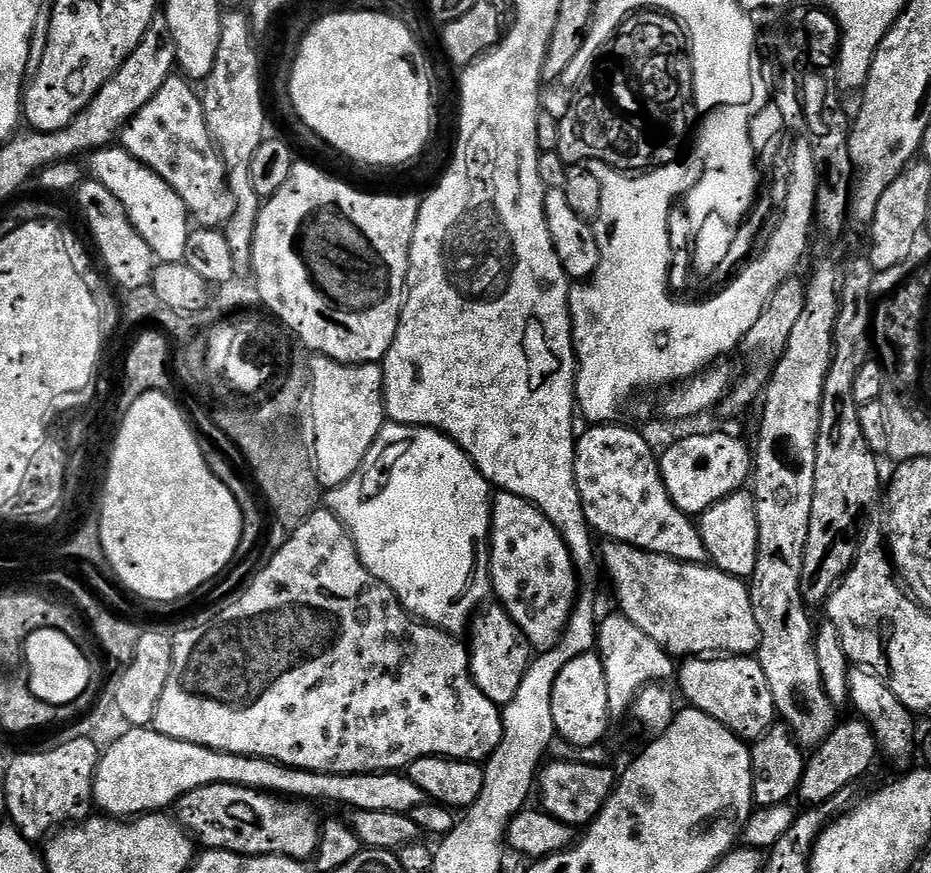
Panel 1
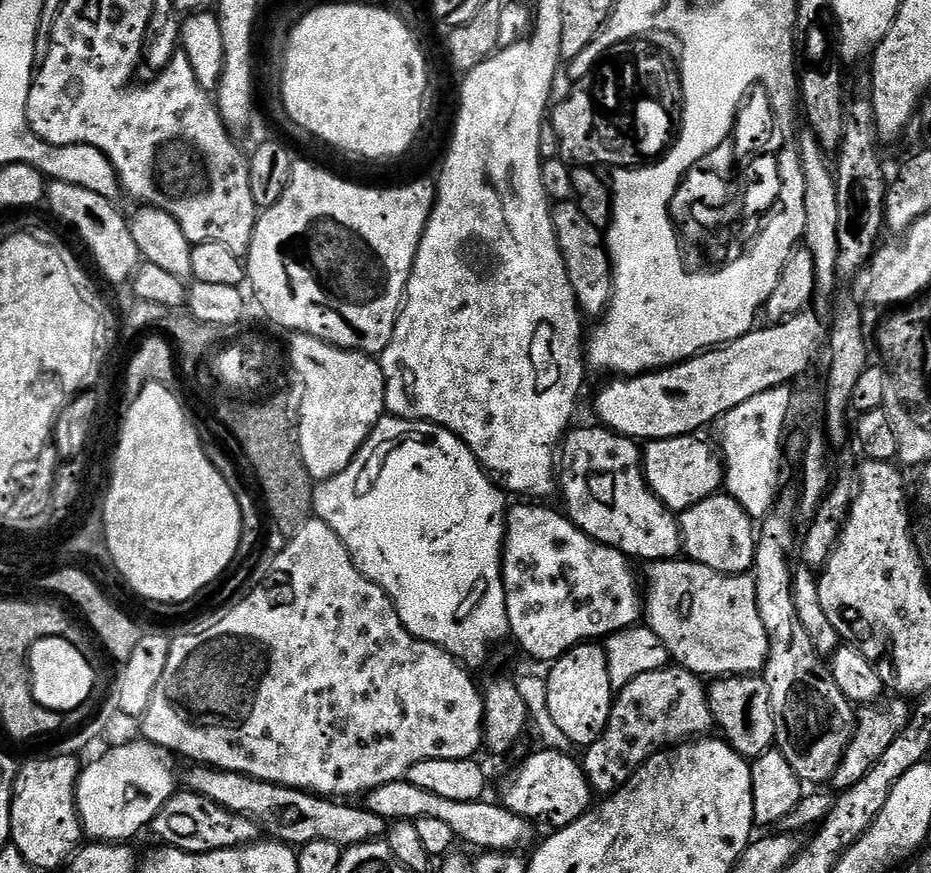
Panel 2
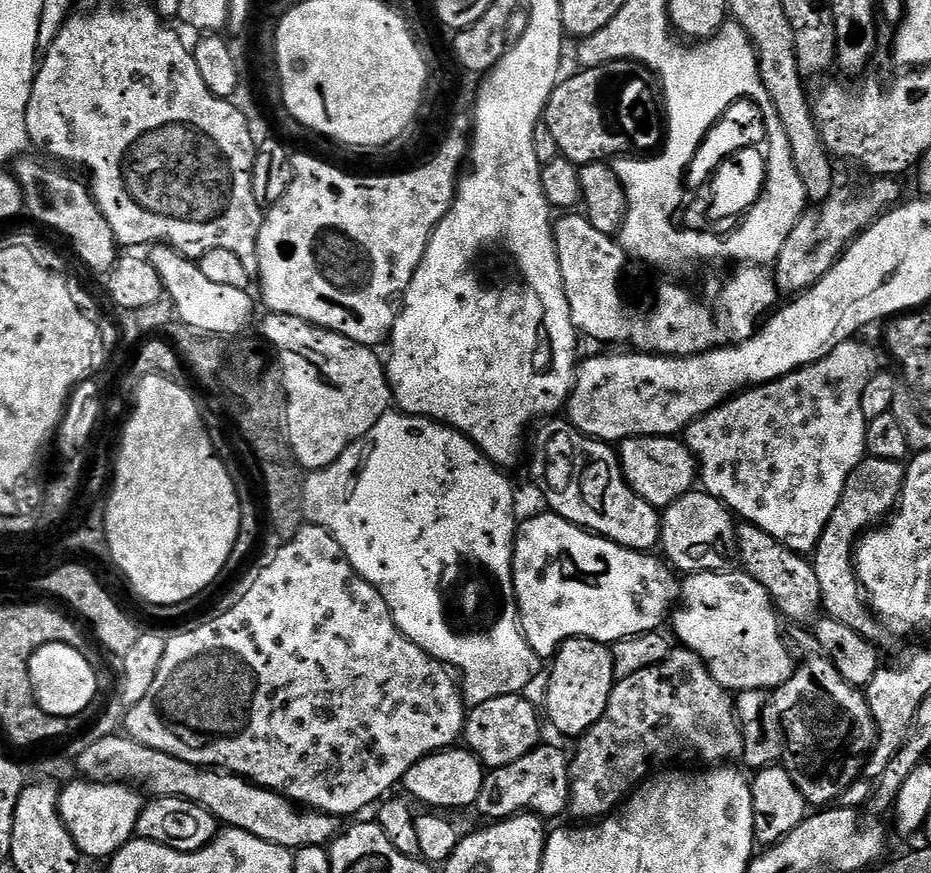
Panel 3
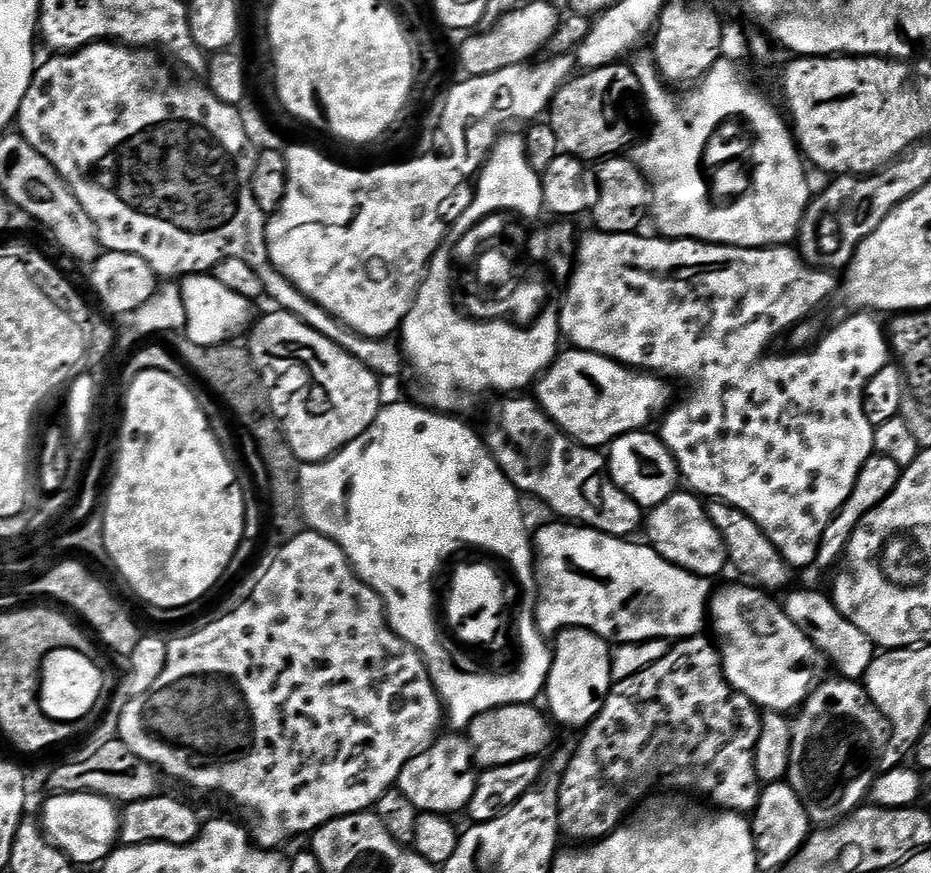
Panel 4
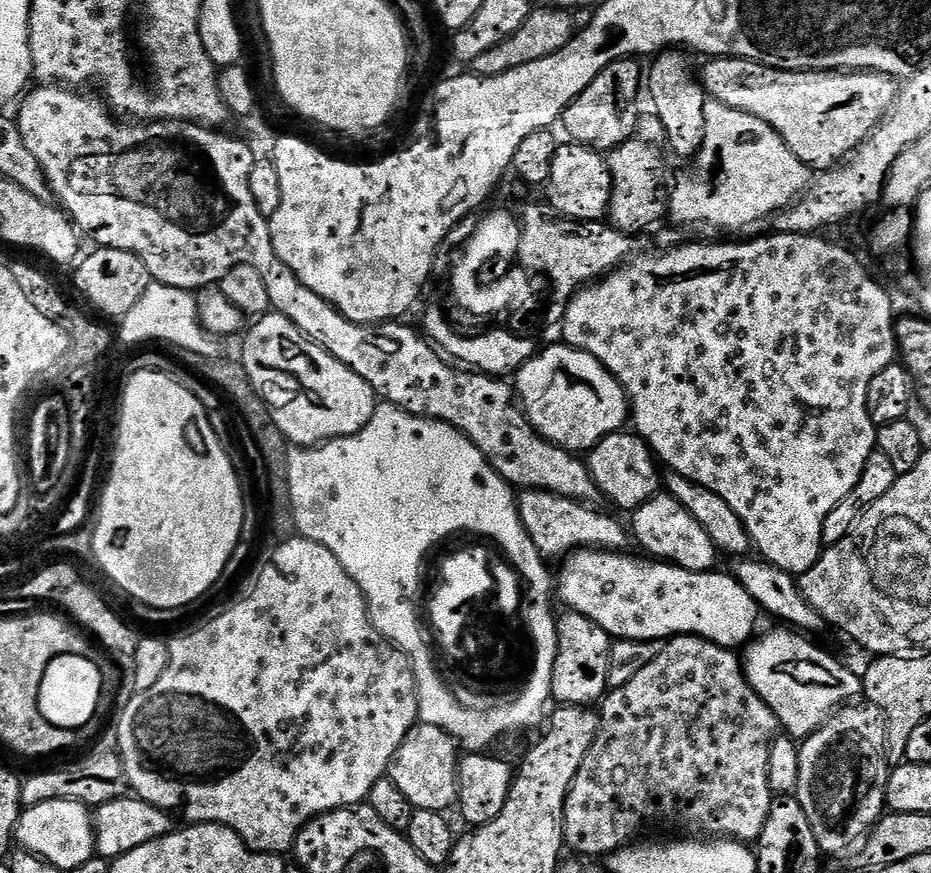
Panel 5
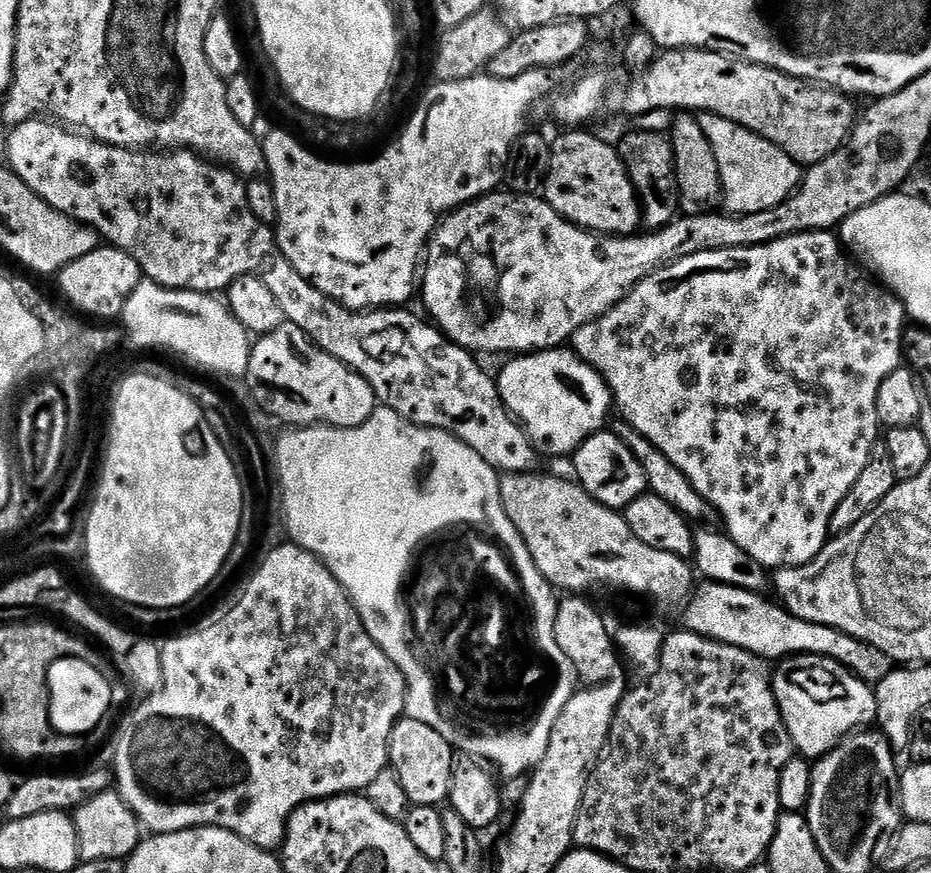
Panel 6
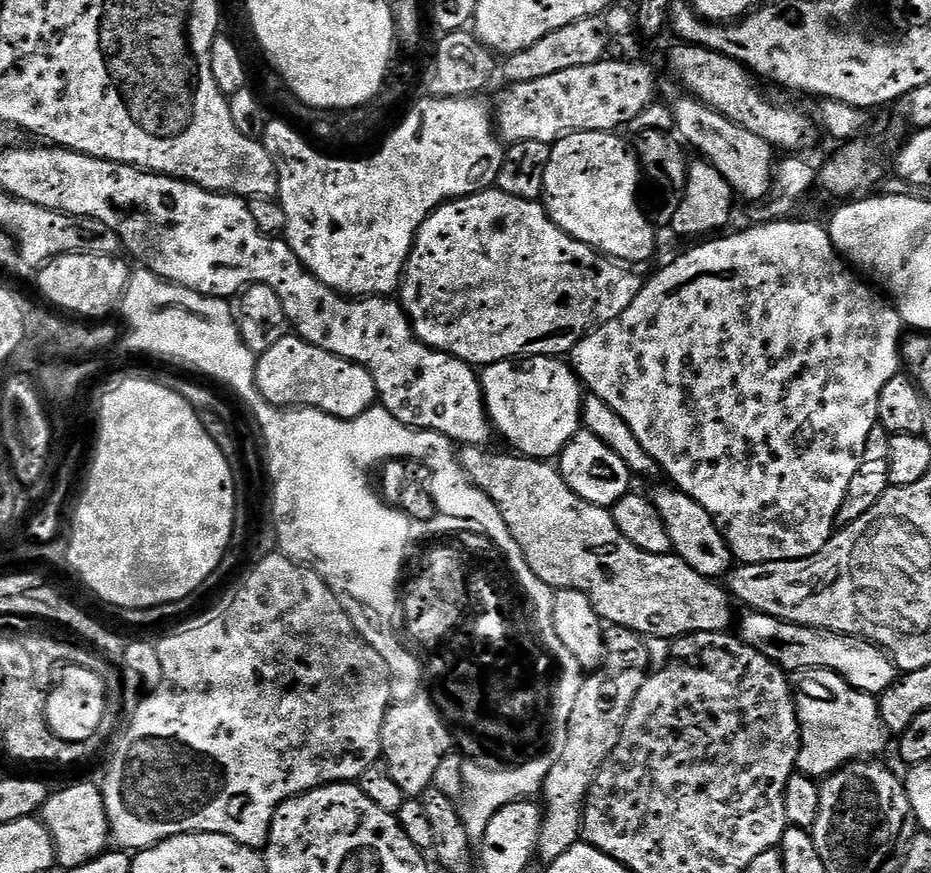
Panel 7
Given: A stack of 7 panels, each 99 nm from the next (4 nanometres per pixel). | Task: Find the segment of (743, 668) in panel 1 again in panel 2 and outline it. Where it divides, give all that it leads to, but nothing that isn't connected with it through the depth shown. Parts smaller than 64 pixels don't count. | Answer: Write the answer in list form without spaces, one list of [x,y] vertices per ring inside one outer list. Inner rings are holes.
[[[759,675],[726,676],[707,685],[712,719],[721,728],[730,747],[739,756],[755,758],[769,751],[776,743],[774,714],[770,706],[768,683]]]

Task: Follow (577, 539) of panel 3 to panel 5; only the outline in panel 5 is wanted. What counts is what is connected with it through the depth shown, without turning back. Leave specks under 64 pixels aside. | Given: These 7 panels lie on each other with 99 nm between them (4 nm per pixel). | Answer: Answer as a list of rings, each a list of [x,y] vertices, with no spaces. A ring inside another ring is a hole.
[[[581,548],[565,557],[560,568],[560,576],[558,572],[558,600],[564,603],[565,609],[582,614],[586,618],[590,618],[590,622],[594,622],[598,626],[602,626],[602,630],[606,630],[606,634],[616,640],[658,640],[667,642],[674,636],[701,636],[703,640],[712,640],[715,644],[721,644],[724,648],[733,650],[739,649],[741,646],[747,645],[749,641],[757,635],[756,623],[762,617],[762,611],[756,604],[754,598],[747,593],[743,586],[736,580],[734,575],[720,572],[721,570],[713,570],[711,572],[691,572],[685,568],[680,568],[677,564],[669,564],[667,562],[657,562],[652,558],[643,558],[644,560],[635,560],[632,556],[623,556],[625,553],[620,550],[601,550],[599,548]]]

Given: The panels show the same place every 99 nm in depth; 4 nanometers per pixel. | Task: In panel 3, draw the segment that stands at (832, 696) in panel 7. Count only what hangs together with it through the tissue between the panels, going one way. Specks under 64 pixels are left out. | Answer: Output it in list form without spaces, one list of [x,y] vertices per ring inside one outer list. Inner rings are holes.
[[[743,570],[693,572],[685,575],[678,588],[678,603],[670,616],[670,628],[671,624],[676,631],[675,639],[683,647],[701,656],[713,678],[733,693],[759,688],[775,690],[781,688],[792,676],[794,656],[792,660],[788,644],[780,634],[782,617],[768,597],[768,591]]]

